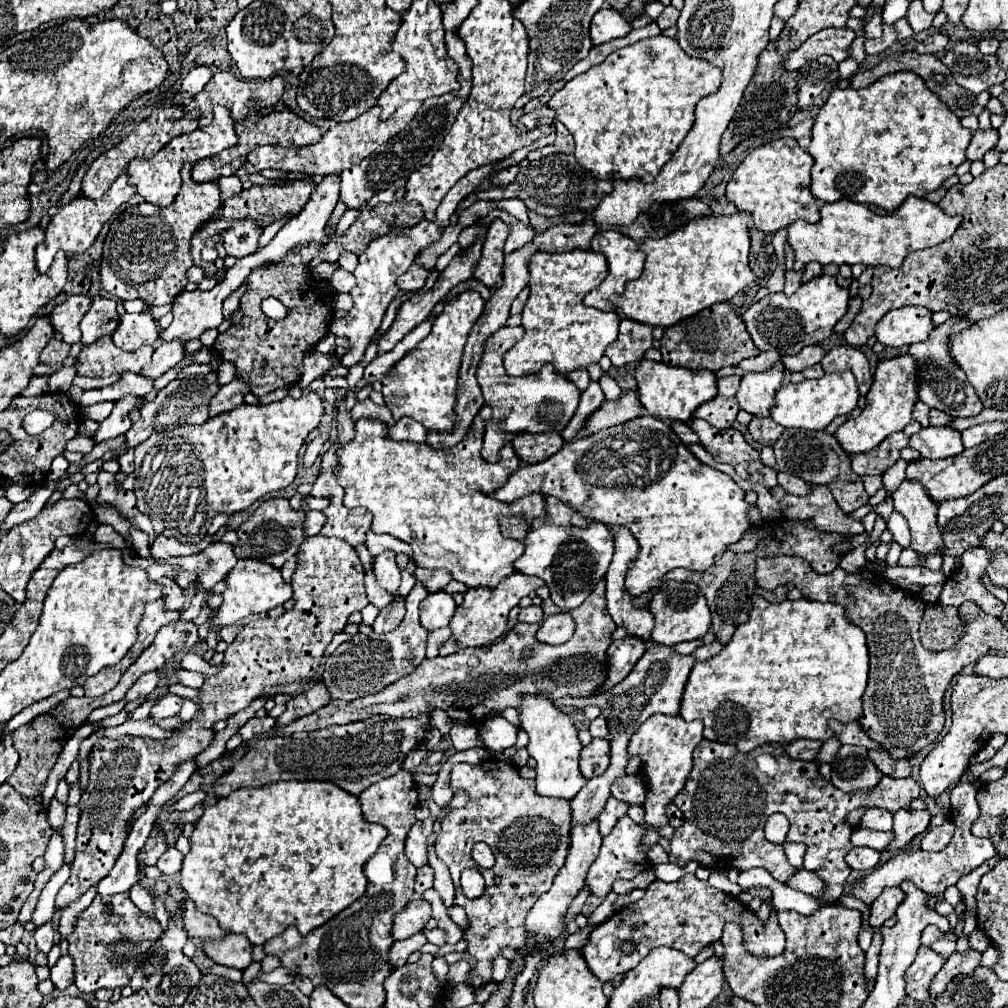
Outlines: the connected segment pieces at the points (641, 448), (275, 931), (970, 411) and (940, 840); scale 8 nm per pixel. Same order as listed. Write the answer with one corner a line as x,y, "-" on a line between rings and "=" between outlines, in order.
650,415
620,423
618,427
610,427
610,431
600,431
598,435
574,439
552,457
534,465
522,465
510,475
506,485
496,491
496,499
514,501
534,491
554,495
582,511
586,517
606,525
626,525
634,533
640,543
640,555
630,565
626,577
626,589
634,597
652,587
660,587
662,577
676,567
706,571
714,565
714,557
718,553
724,553
728,545
738,543
750,529
750,503
744,497
746,491
740,489
730,475
702,463
690,447
674,435
666,421
=
278,781
256,789
238,789
230,793
228,797
218,799
214,805
204,807
204,815
198,819
192,835
190,835
190,853
184,857
182,863
182,887
188,893
188,899
194,901
196,909
202,913
208,913
218,919
218,923
230,931
230,933
242,933
250,939
252,945
262,945
268,939
280,935
286,927
296,925
302,935
308,935
312,929
324,925
330,917
344,911
348,905
352,905
360,895
366,891
366,877
364,877
364,865
366,861
378,851
382,841
386,839
388,829
378,823
368,823
362,813
360,799
356,795
350,795
348,791
342,791
334,783
326,781
=
950,319
940,327
934,327
930,337
922,343
914,343
908,347
908,355
916,361
916,377
918,377
918,399
932,409
944,411
952,417
974,417
982,411
982,401
978,399
974,387
970,385
966,373
950,355
950,337
952,333
962,333
970,323
966,319
=
944,823
942,827
926,831
926,835
924,835
920,845
926,851
940,851
950,843
952,837
954,837
954,831
956,831
954,823

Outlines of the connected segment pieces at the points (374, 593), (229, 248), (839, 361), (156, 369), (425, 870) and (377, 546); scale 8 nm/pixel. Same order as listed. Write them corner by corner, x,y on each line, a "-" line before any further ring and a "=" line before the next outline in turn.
368,569
368,571
366,571
364,585
366,585
368,601
370,601
372,605
376,605
378,609
386,607
386,603
390,603
390,599
394,597
394,595
390,595
388,591
382,591
382,587
378,587
378,581
374,579
374,571
372,571
372,569
=
250,217
236,219
230,229
224,229
220,233
226,255
242,259
242,257
254,253
258,249
258,241
260,241
262,231
264,231
264,227
258,225
258,221
254,221
=
850,345
832,347
824,355
824,359
820,361
820,365
822,365
822,369
826,373
850,369
856,375
856,379
858,379
858,391
860,391
860,395
866,395
868,389
870,389
870,385
872,385
872,373
870,373
868,359
856,347
850,347
=
174,339
170,343
162,343
154,351
154,357
152,357
152,363
150,363
150,371
146,371
142,375
158,379
170,367
174,367
176,363
180,363
182,357
184,357
184,341
182,339
=
430,863
422,865
416,869
416,895
422,895
426,889
432,889
432,881
434,881
434,869
=
368,531
368,535
366,535
366,543
364,543
364,545
368,547
368,551
370,551
372,557
376,557
376,555
382,553
382,551
406,553
408,557
412,557
410,547
408,547
406,543
402,543
402,541
396,541
396,539
390,537
390,535
378,535
378,533
374,533
374,531

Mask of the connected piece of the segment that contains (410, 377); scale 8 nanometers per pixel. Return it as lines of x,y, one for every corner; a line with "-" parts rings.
464,291
444,307
444,311
434,319
432,331
426,339
422,339
410,353
406,353
390,371
390,377
382,381
382,395
386,407
390,409
394,419
404,417
404,413
418,423
422,423
428,431
450,433
456,425
456,385
458,371
464,355
464,345
470,329
484,309
484,299
478,291

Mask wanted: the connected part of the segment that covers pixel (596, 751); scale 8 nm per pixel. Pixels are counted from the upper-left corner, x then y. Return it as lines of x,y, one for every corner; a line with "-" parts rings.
592,739
580,751
580,771
586,779
602,775
610,763
610,743
606,739

